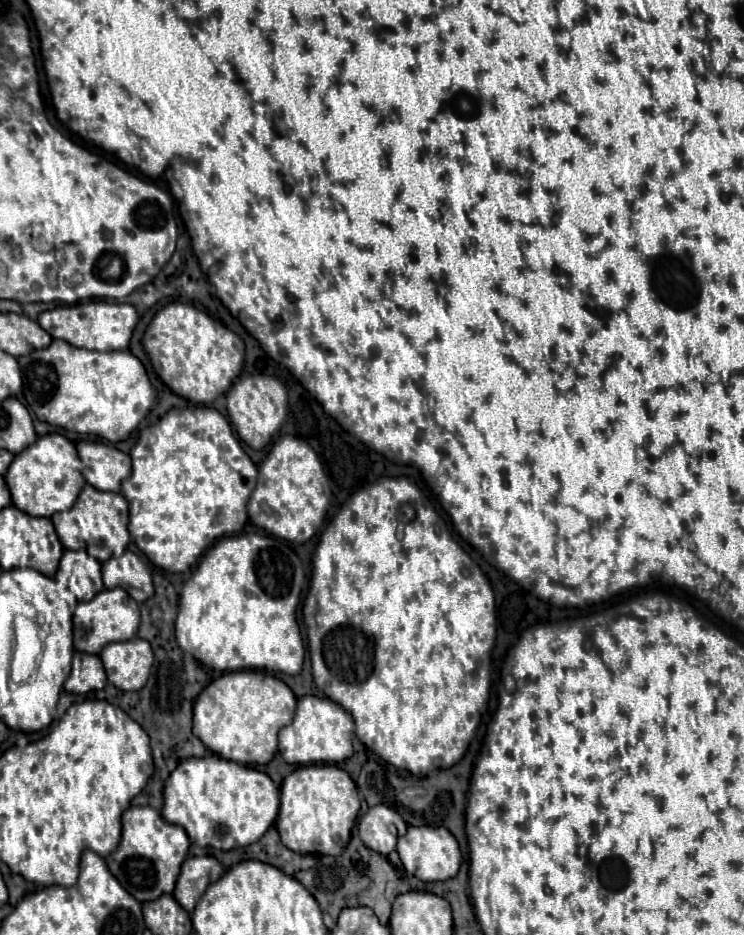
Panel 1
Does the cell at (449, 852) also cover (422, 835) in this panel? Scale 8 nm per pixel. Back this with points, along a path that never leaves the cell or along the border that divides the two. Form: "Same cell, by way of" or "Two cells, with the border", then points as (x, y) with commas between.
Same cell, by way of (450, 850)

